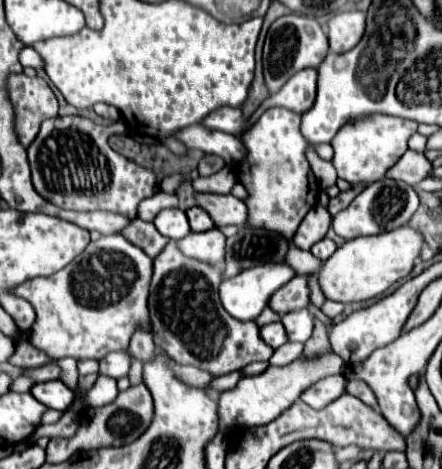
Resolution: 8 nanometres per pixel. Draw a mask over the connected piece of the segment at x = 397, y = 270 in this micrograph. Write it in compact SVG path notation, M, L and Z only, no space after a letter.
M410 225L380 235L350 239L342 247L338 247L336 253L322 265L318 283L326 299L332 301L352 303L352 301L374 299L382 295L386 289L390 289L396 281L410 275L414 261L422 251L422 245L424 245L424 237Z

